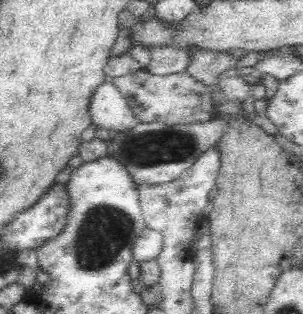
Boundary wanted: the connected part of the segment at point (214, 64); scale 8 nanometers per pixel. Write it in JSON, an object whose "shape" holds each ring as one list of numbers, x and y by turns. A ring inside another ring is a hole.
{"shape":[[192,50,194,60,188,64,186,71,191,76,199,78,205,84,211,86,214,92,214,84,216,84,216,78,223,74,223,71,230,67,232,57,226,52,213,52,206,50]]}

